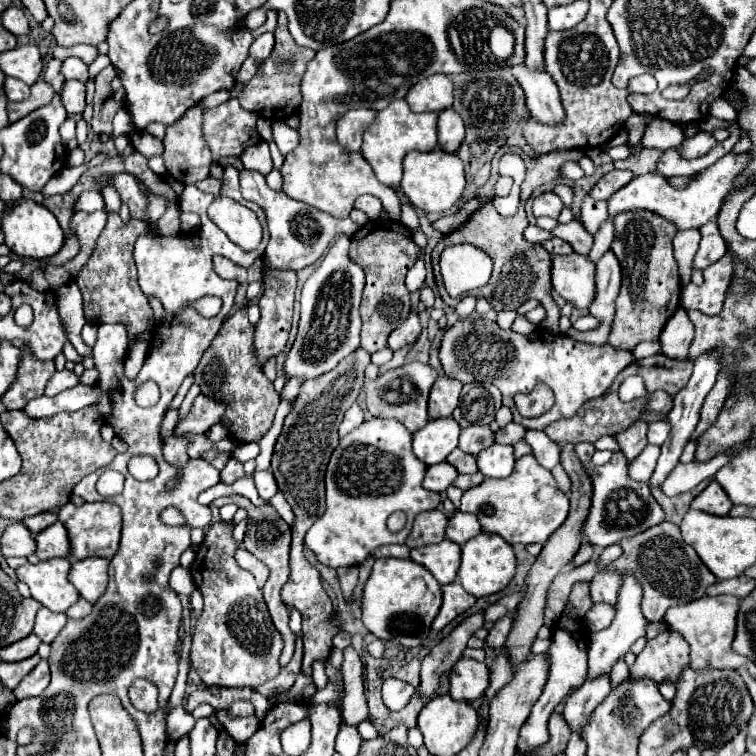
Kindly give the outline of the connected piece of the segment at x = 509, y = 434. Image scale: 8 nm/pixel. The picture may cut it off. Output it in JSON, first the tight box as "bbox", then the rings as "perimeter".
{"bbox":[495,422,525,444],"perimeter":[[[509,422],[505,428],[495,432],[495,442],[499,442],[499,444],[515,444],[517,440],[523,438],[523,434],[525,434],[525,428],[521,424]]]}

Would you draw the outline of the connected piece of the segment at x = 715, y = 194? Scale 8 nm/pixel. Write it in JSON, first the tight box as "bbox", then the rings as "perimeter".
{"bbox":[609,154,749,230],"perimeter":[[[727,154],[721,160],[717,160],[713,166],[697,172],[697,176],[685,186],[685,188],[673,188],[669,184],[669,180],[661,174],[645,174],[645,176],[637,176],[633,178],[627,186],[623,186],[621,190],[617,190],[609,200],[609,214],[615,216],[623,210],[651,210],[661,214],[663,218],[671,220],[677,224],[679,230],[685,228],[699,228],[703,224],[707,224],[709,220],[717,218],[721,202],[725,198],[725,194],[731,188],[731,182],[735,180],[737,174],[741,174],[741,170],[747,166],[749,162],[749,154]]]}

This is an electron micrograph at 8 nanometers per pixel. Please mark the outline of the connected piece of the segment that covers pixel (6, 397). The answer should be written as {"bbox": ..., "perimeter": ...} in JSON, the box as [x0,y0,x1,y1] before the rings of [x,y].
{"bbox":[1,350,55,410],"perimeter":[[[25,350],[15,384],[3,394],[1,404],[5,404],[7,410],[23,408],[29,400],[43,396],[43,388],[53,374],[55,374],[55,364],[51,360],[49,362],[33,360],[31,352]]]}

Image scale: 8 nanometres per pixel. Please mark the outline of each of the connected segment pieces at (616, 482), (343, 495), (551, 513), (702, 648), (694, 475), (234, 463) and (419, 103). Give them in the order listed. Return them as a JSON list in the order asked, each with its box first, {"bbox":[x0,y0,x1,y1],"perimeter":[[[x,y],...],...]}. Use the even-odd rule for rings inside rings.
[{"bbox":[575,442,665,546],"perimeter":[[[581,442],[575,446],[575,454],[579,456],[581,464],[585,466],[591,482],[593,482],[593,496],[591,496],[591,508],[587,514],[587,520],[583,524],[581,536],[591,546],[611,546],[619,544],[623,538],[637,536],[639,532],[659,524],[665,520],[665,514],[657,500],[651,496],[651,490],[645,482],[637,482],[627,474],[627,460],[621,452],[613,454],[611,460],[603,466],[595,466],[591,462],[593,456],[593,444]]]},{"bbox":[305,418,439,566],"perimeter":[[[371,418],[341,438],[325,472],[325,512],[305,534],[305,544],[321,564],[359,566],[377,546],[403,544],[415,516],[439,506],[439,494],[421,486],[427,466],[413,454],[411,440],[413,434],[395,418]],[[397,510],[407,514],[407,524],[397,534],[387,534],[387,518]]]},{"bbox":[461,454,569,544],"perimeter":[[[533,454],[521,456],[507,478],[487,478],[483,484],[465,490],[461,498],[461,512],[471,512],[481,522],[483,532],[499,534],[509,544],[545,542],[563,524],[569,512],[569,498],[557,488],[553,474],[543,468]]]},{"bbox":[665,596,747,670],"perimeter":[[[703,596],[695,602],[681,604],[675,608],[667,610],[665,622],[671,630],[677,630],[689,644],[691,648],[691,662],[689,666],[699,670],[699,668],[741,668],[747,658],[733,652],[731,644],[735,638],[735,628],[737,628],[737,610],[739,610],[739,598],[735,596]]]},{"bbox":[661,452,733,496],"perimeter":[[[723,452],[723,454],[717,454],[715,458],[711,458],[707,462],[679,464],[671,472],[671,476],[667,476],[667,480],[663,482],[663,486],[661,486],[663,494],[665,496],[677,496],[677,494],[689,492],[691,488],[695,488],[705,478],[711,478],[723,464],[727,464],[727,460],[731,456],[733,456],[733,452]]]},{"bbox":[220,457,245,485],"perimeter":[[[232,457],[220,472],[221,482],[230,485],[245,475],[243,463]]]},{"bbox":[407,76,453,112],"perimeter":[[[427,76],[407,94],[407,104],[413,112],[441,112],[453,104],[453,82],[449,76]]]}]

